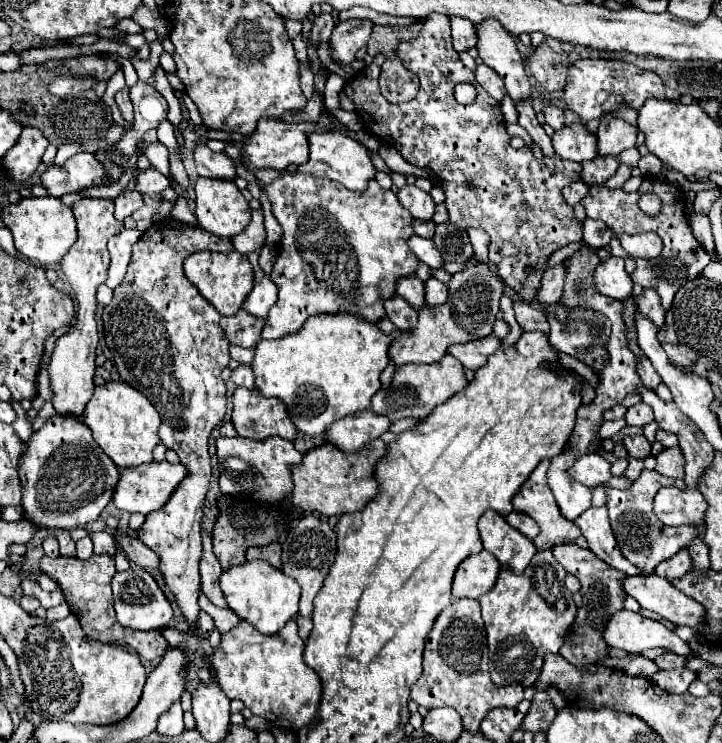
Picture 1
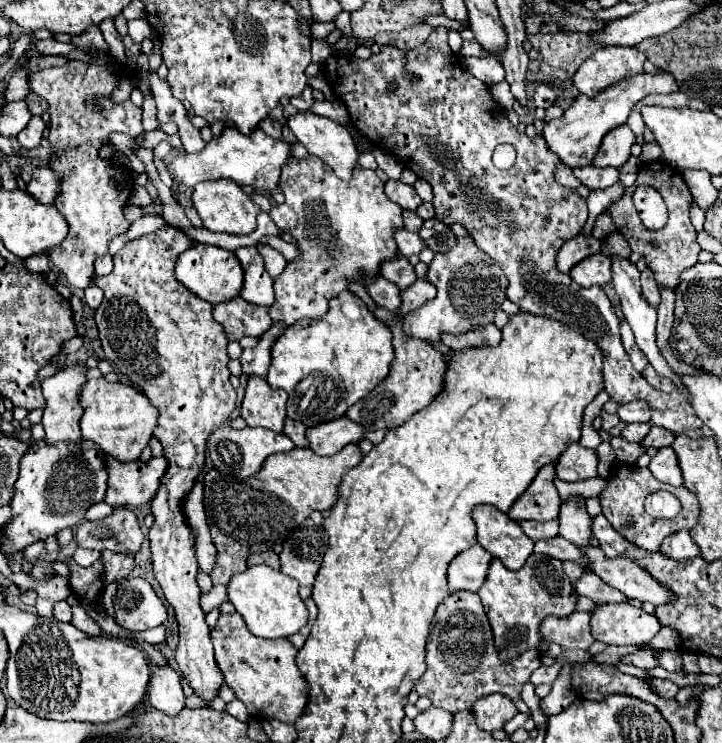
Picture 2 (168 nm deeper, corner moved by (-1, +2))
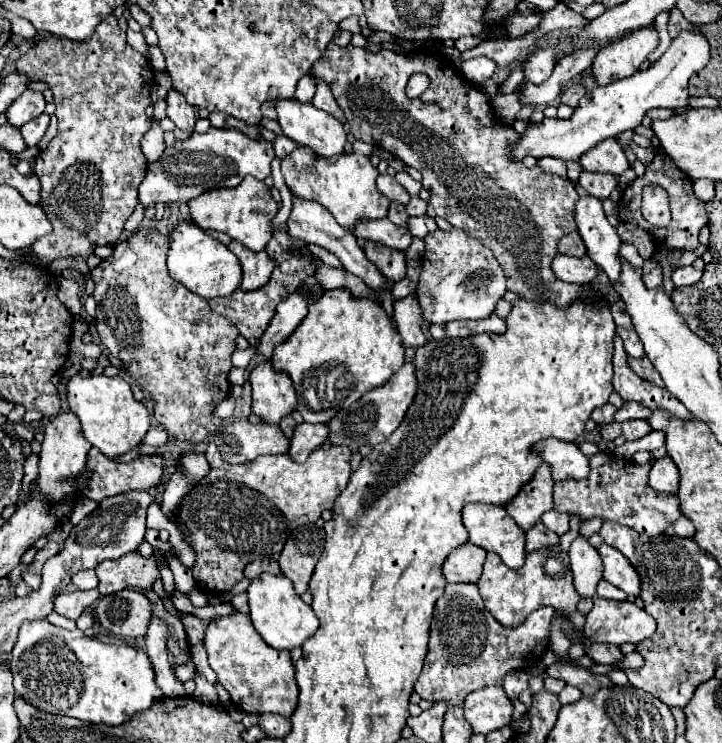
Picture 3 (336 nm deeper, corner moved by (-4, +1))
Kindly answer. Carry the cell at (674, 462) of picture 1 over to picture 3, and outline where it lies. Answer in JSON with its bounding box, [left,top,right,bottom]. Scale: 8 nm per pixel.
[648,456,678,494]

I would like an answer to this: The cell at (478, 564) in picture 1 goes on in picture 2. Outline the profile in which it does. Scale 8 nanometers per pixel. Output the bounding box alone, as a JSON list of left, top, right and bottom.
[447,545,491,591]

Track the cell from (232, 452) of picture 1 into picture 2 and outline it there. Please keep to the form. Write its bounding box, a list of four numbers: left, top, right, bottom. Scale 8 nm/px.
[207,427,295,477]

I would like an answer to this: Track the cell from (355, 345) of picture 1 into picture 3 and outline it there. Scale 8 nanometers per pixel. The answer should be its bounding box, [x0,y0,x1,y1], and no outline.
[272,288,404,424]

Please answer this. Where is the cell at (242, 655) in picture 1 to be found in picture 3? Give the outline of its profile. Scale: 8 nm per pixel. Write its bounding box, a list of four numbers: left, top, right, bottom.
[204,614,298,718]

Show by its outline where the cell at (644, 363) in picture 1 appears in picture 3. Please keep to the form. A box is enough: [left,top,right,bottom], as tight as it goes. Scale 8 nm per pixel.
[612,302,644,358]

